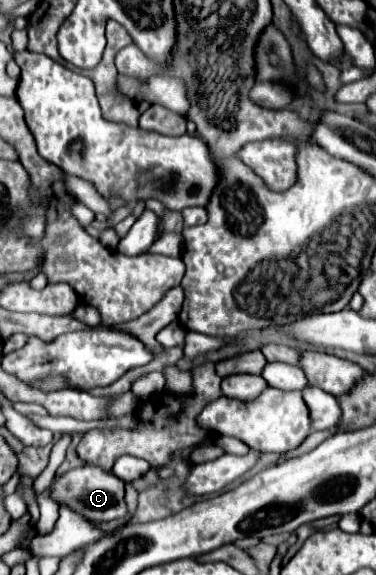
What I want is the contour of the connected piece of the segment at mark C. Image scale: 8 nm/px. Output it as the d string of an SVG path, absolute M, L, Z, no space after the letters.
M78 466L66 472L64 476L58 476L52 482L50 490L52 490L52 498L58 504L70 506L86 520L116 520L128 514L124 502L124 482L116 478L112 472L104 472L98 466Z

